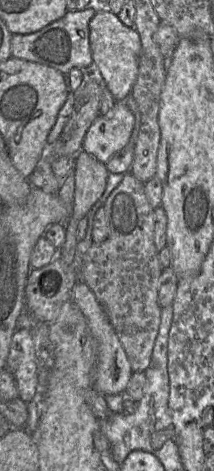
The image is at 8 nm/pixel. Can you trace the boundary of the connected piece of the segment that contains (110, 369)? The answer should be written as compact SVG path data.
M78 281L73 287L70 299L85 316L89 329L97 342L97 362L93 388L103 395L123 394L133 374L125 350L111 325L109 318L97 301L93 291L83 282Z

